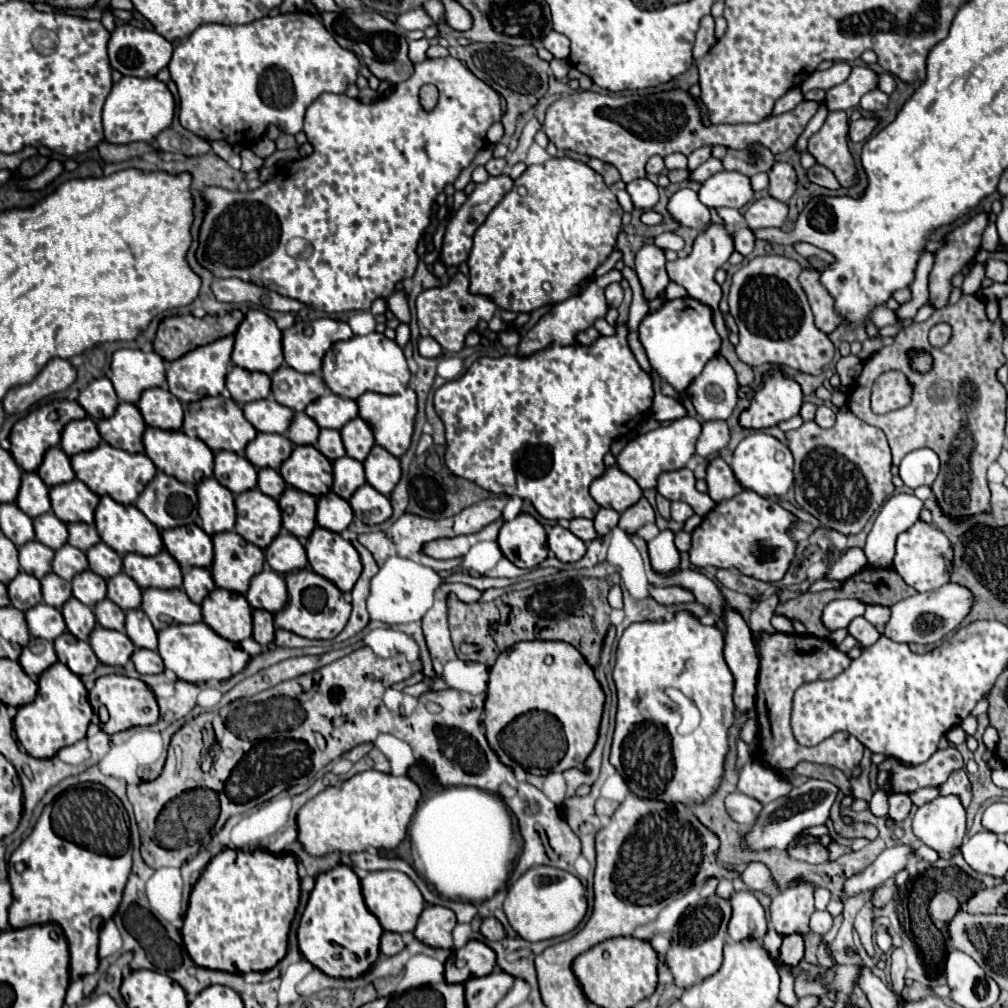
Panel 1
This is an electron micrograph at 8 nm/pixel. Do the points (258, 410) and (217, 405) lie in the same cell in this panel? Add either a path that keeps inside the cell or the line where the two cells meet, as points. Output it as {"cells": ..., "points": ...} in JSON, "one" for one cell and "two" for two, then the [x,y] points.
{"cells":"two","points":[[242,406],[246,420],[248,420],[248,422],[250,422],[250,424],[254,426],[257,432]]}

